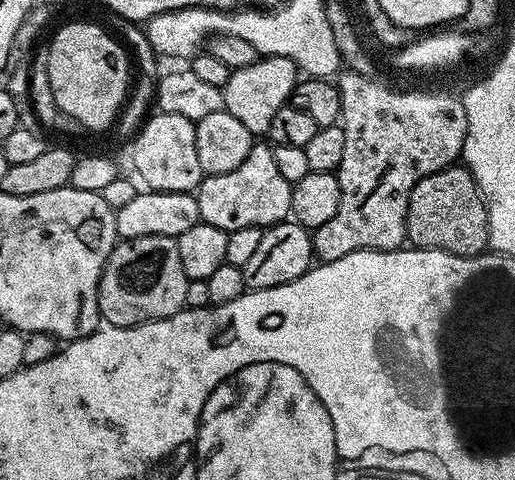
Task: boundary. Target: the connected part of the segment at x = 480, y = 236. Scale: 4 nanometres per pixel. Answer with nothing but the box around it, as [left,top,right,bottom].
[406,163,489,257]

